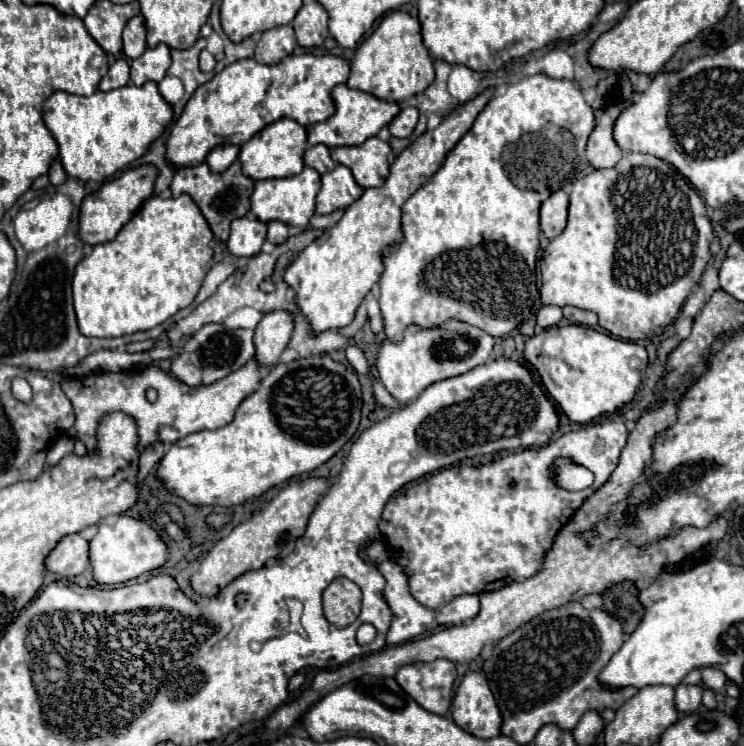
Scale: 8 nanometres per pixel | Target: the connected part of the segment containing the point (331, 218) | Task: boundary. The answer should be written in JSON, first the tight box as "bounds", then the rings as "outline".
{"bounds":[308,210,342,230],"outline":[[[336,210],[336,212],[326,214],[326,216],[316,214],[316,216],[312,216],[312,218],[310,218],[308,230],[328,230],[328,228],[332,228],[340,218],[342,218],[342,210]]]}

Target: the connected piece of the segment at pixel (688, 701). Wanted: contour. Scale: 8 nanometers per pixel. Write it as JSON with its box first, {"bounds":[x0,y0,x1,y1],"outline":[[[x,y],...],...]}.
{"bounds":[674,684,702,714],"outline":[[[688,684],[676,686],[674,706],[678,708],[680,714],[694,712],[694,710],[700,706],[700,700],[702,700],[702,688],[698,688],[698,686],[688,686]]]}

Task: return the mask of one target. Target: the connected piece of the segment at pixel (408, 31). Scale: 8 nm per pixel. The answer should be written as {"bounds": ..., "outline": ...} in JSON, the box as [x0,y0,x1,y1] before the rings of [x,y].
{"bounds":[346,10,434,102],"outline":[[[396,10],[386,14],[378,28],[356,50],[352,58],[352,72],[346,84],[388,102],[404,102],[406,98],[426,90],[432,82],[434,66],[422,40],[422,26],[418,18]]]}

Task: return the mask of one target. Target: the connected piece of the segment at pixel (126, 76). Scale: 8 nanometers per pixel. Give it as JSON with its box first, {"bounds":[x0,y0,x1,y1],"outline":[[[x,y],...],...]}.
{"bounds":[100,58,130,90],"outline":[[[124,58],[114,60],[114,64],[110,66],[110,70],[106,72],[106,76],[100,80],[100,90],[114,90],[114,88],[122,88],[130,84],[130,64]]]}

